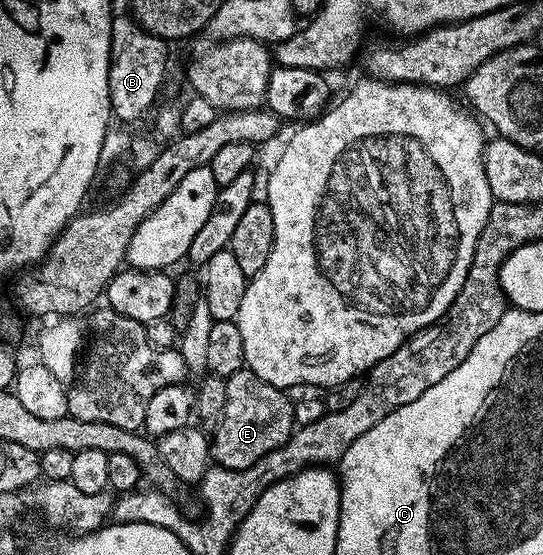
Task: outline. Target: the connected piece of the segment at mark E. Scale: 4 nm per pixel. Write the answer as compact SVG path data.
M247 368L234 372L226 379L226 408L222 408L222 416L214 427L216 435L213 433L210 438L210 454L215 465L227 470L245 470L262 460L262 456L286 444L293 430L297 429L297 424L294 420L293 399L284 394L287 393L281 387L266 384L266 380Z

